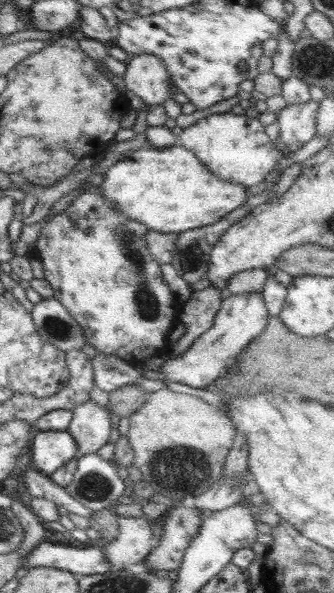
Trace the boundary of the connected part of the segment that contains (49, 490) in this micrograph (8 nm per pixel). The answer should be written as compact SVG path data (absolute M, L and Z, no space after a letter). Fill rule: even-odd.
M33 470L26 471L24 473L24 486L28 488L28 492L33 497L40 497L54 503L56 506L64 507L66 511L74 513L88 519L92 518L94 511L88 509L82 505L82 503L76 502L76 499L72 499L66 489L60 485L54 484L48 475Z

